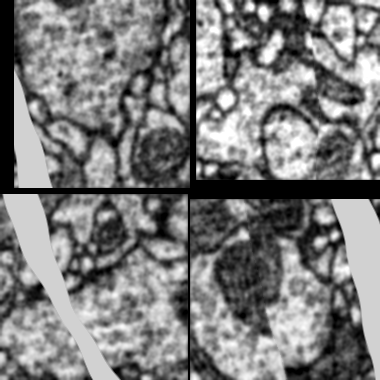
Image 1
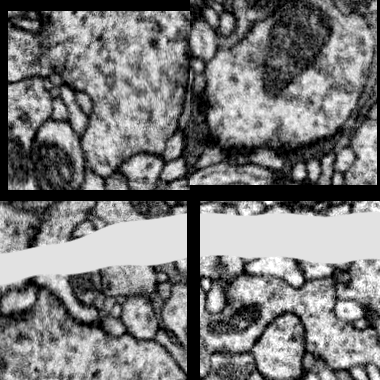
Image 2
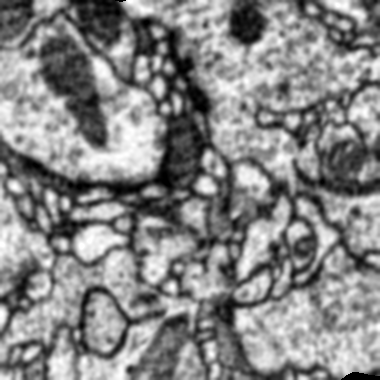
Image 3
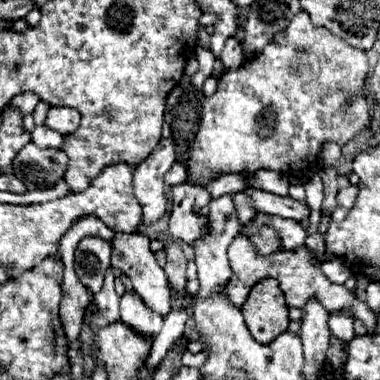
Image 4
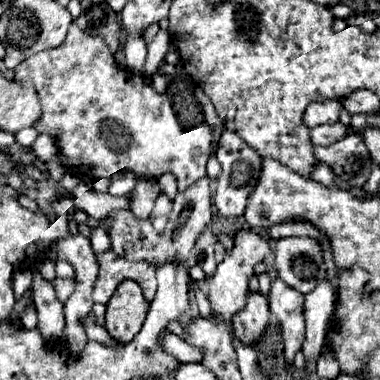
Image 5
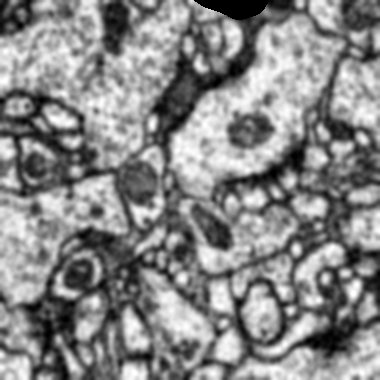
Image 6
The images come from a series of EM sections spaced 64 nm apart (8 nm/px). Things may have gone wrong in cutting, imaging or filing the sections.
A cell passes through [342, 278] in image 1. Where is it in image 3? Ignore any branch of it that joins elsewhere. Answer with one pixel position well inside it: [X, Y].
[160, 85]

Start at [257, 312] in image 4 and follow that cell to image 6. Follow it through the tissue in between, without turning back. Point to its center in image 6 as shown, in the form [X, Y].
[261, 315]

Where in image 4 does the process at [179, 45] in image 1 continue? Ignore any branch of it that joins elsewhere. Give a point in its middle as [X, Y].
[1, 136]

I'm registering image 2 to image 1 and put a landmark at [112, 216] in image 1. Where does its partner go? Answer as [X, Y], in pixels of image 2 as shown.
[77, 228]

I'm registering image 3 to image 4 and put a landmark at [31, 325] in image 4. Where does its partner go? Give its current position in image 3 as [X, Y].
[354, 317]

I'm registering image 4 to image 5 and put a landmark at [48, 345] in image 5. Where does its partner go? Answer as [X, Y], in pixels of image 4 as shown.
[342, 343]

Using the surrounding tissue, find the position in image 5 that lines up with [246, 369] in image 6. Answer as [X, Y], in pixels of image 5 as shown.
[143, 364]

